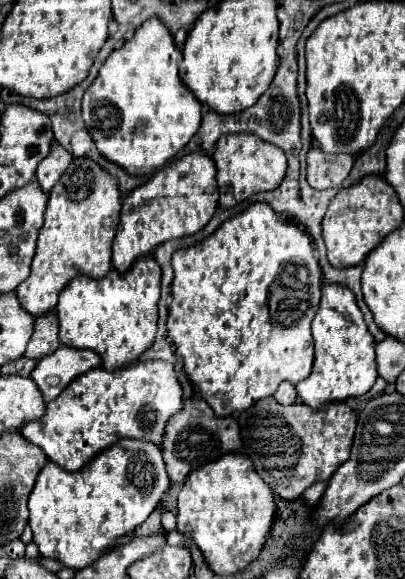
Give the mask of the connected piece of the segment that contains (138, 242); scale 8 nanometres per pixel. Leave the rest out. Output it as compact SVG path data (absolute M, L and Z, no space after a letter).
M192 152L182 160L166 166L146 184L138 186L124 198L120 224L112 248L112 266L120 272L126 272L138 256L148 256L160 244L184 238L200 232L218 206L218 186L216 186L216 168L210 156L204 152Z

